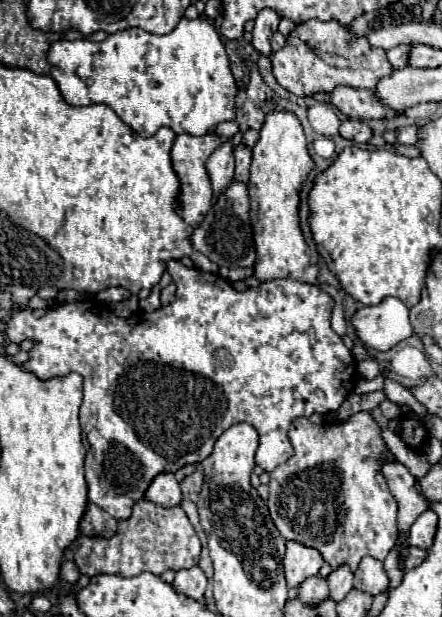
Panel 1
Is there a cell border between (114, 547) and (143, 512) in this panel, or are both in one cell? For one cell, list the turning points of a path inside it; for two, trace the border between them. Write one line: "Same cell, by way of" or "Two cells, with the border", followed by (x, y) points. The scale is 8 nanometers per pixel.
Same cell, by way of (114, 544), (132, 525)

